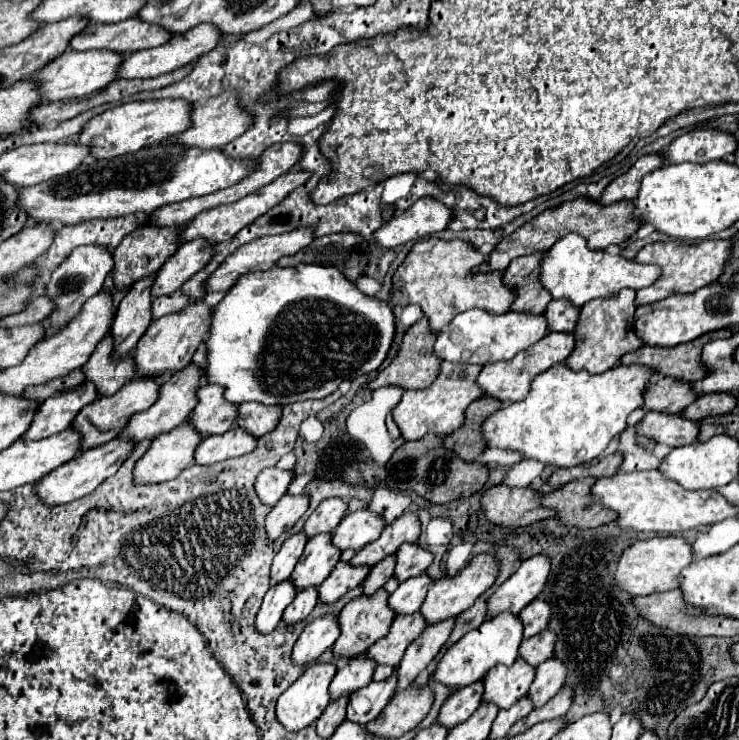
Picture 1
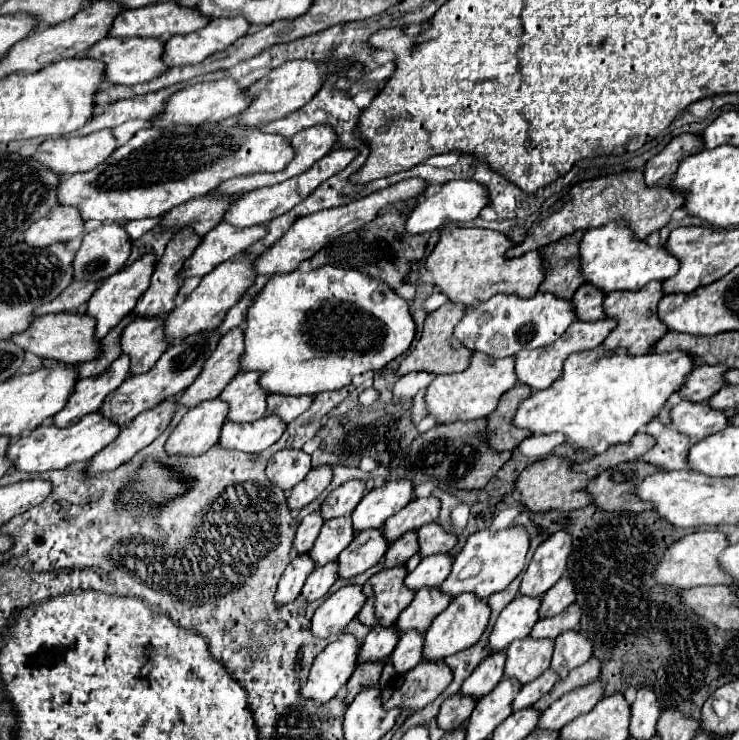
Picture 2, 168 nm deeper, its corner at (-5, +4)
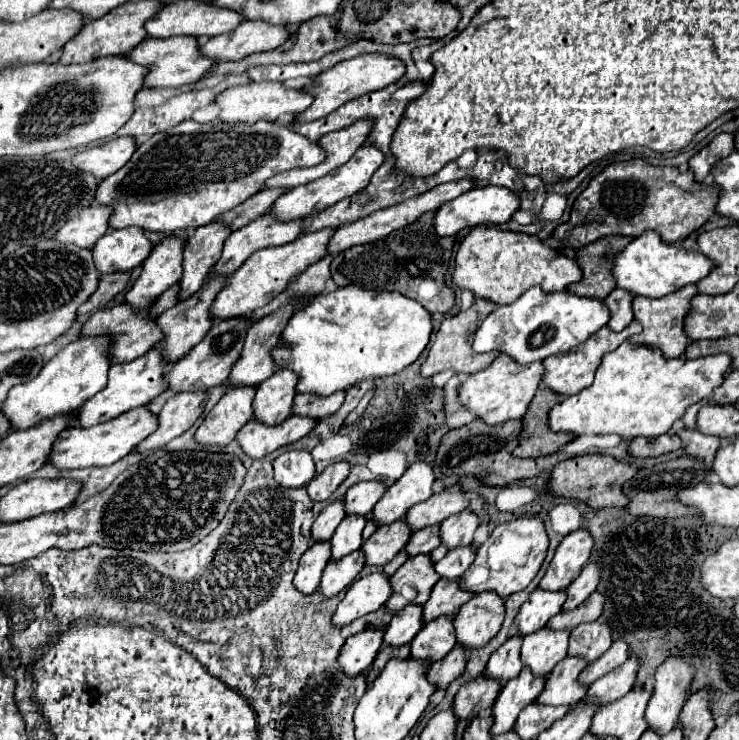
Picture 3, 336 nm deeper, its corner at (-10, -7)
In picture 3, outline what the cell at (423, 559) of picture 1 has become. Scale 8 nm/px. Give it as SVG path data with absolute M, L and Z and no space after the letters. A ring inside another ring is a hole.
M468 509L448 517L444 523L440 523L442 545L446 545L448 549L470 545L476 527L478 527L478 517Z

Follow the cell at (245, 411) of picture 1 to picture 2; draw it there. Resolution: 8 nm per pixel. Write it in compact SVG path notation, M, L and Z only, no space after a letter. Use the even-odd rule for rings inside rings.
M271 394L267 398L269 402L269 414L279 414L285 422L295 420L301 416L311 404L313 396L283 396L283 394Z

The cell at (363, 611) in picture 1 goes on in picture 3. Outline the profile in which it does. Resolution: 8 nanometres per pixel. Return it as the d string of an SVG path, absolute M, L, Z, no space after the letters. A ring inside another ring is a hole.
M416 555L408 559L392 577L392 595L384 607L392 613L402 611L406 605L424 605L434 583L440 577L434 571L430 555Z

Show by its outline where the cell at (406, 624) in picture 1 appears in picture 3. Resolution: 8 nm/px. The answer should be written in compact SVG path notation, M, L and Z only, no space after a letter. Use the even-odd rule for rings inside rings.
M440 579L432 589L430 599L422 605L422 621L428 623L438 617L452 617L472 597L472 593L458 587L458 581Z

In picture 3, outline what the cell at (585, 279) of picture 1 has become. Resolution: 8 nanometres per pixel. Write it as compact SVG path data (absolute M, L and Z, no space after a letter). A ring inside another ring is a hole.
M644 231L642 235L634 237L624 249L614 255L612 277L618 289L630 291L632 295L642 297L662 297L688 283L698 283L714 269L714 263L706 259L700 251L688 251L678 245L666 245L660 241L660 235L654 231Z

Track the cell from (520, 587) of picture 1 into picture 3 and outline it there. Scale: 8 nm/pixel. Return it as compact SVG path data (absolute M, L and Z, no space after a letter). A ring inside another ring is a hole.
M576 529L568 533L556 547L556 553L542 581L538 583L538 589L564 591L580 575L580 569L588 561L590 551L592 551L592 537L586 529Z

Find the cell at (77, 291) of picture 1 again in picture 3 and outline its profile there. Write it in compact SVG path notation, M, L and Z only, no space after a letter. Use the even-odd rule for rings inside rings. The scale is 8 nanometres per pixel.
M138 227L114 229L100 237L92 249L96 271L100 275L116 271L132 271L150 255L152 243Z

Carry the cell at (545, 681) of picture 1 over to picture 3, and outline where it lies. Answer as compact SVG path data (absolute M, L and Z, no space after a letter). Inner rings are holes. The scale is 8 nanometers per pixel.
M592 621L576 627L570 633L568 655L580 655L584 661L596 661L612 645L610 627L604 621Z

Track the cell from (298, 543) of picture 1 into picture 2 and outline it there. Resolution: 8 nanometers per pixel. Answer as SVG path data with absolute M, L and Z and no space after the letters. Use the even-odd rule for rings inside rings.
M315 510L311 512L309 516L303 518L299 530L297 530L297 536L295 536L295 542L293 542L293 550L297 554L305 554L313 548L317 536L319 536L319 530L323 526L323 518L321 518L321 512Z

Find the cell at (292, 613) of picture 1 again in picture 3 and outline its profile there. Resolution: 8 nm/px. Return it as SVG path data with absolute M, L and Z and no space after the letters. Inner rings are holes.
M354 551L352 555L346 555L340 561L330 561L322 573L318 593L324 597L338 595L356 579L356 575L362 571L362 567L364 567L362 551Z

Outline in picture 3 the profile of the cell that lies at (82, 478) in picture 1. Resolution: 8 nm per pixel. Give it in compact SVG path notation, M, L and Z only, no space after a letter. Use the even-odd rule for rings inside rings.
M184 391L168 397L162 411L158 413L158 429L152 435L148 435L140 445L136 445L134 451L146 453L162 449L168 441L182 435L194 425L194 421L202 415L204 403L206 403L206 393L202 391L198 393Z

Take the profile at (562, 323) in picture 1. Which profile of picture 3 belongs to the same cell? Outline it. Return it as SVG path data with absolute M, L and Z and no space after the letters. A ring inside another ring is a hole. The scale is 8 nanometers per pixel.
M614 289L604 301L604 305L608 307L610 311L610 321L608 321L608 327L612 331L622 331L624 327L628 327L628 323L634 319L632 317L632 309L630 309L630 303L632 303L632 295L628 291L622 291L622 289Z

